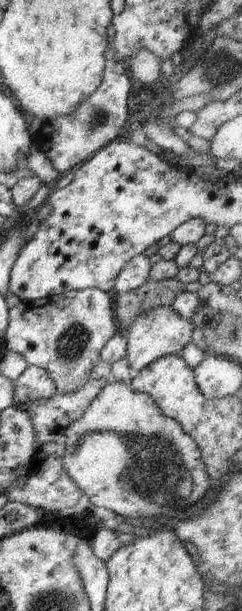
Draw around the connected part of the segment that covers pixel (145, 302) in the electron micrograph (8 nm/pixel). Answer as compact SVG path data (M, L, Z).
M149 278L141 288L127 294L117 294L114 314L117 314L117 320L123 328L129 328L135 320L133 316L159 307L171 307L177 295L185 291L185 285L178 278L162 281Z

